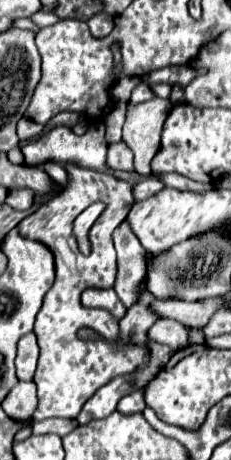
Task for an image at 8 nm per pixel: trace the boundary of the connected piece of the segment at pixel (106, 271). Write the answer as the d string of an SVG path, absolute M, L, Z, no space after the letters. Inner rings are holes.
M65 164L65 170L69 174L69 182L65 188L53 198L47 206L43 206L39 212L29 216L23 224L18 224L19 233L25 238L36 240L45 244L53 258L55 258L55 284L45 294L43 306L35 320L35 336L41 348L37 372L35 372L35 384L37 384L37 410L35 420L45 418L77 418L83 404L111 378L121 374L131 374L139 370L147 362L147 348L143 346L113 346L113 342L119 334L117 318L103 309L89 309L81 304L81 292L89 286L95 288L111 288L115 282L117 262L115 262L115 250L111 234L113 230L127 218L131 206L133 206L133 184L121 178L111 176L109 172L97 172L75 164ZM93 202L107 204L101 216L95 220L95 224L89 230L89 242L91 242L91 254L83 256L77 246L77 238L73 234L73 222L75 218ZM81 328L91 328L99 334L99 338L83 340L79 338Z

